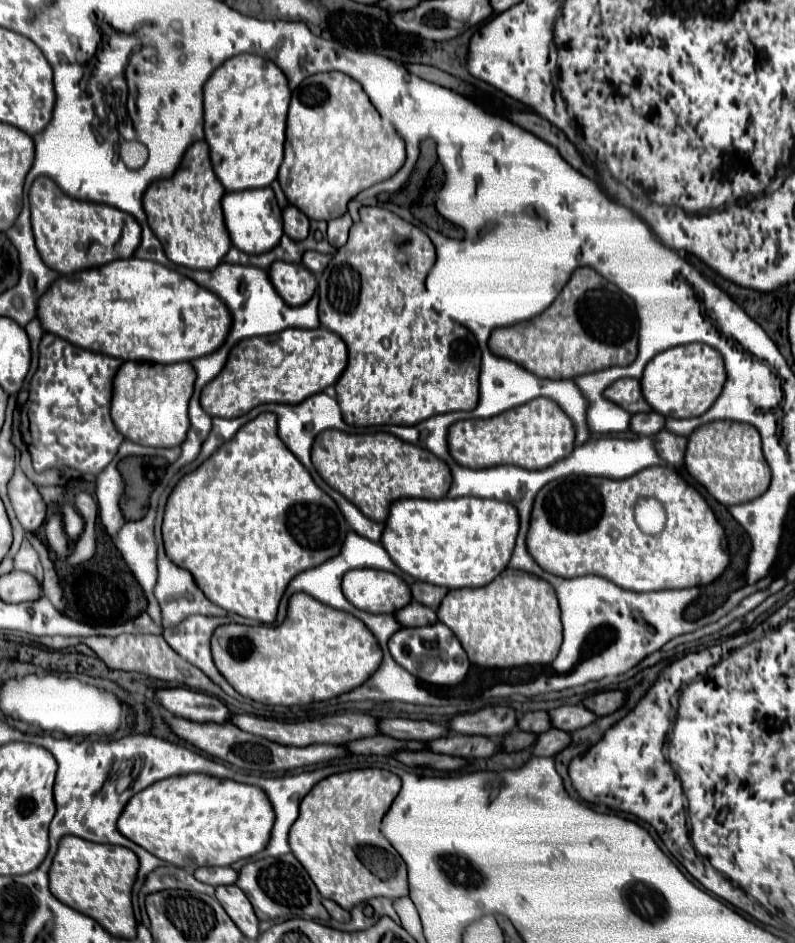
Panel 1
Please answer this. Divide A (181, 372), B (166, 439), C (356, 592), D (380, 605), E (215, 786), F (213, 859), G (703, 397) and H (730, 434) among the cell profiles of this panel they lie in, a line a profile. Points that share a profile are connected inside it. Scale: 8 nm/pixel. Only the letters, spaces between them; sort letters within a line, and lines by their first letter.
A B
C D
E F
G
H

